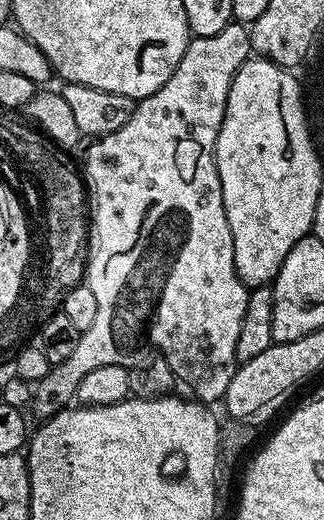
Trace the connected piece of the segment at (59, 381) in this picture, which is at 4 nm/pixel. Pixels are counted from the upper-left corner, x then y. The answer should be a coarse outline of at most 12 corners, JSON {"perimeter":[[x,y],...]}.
{"perimeter":[[252,38],[189,39],[89,143],[98,302],[35,381],[53,416],[98,366],[163,356],[223,401],[250,289],[216,143]]}

